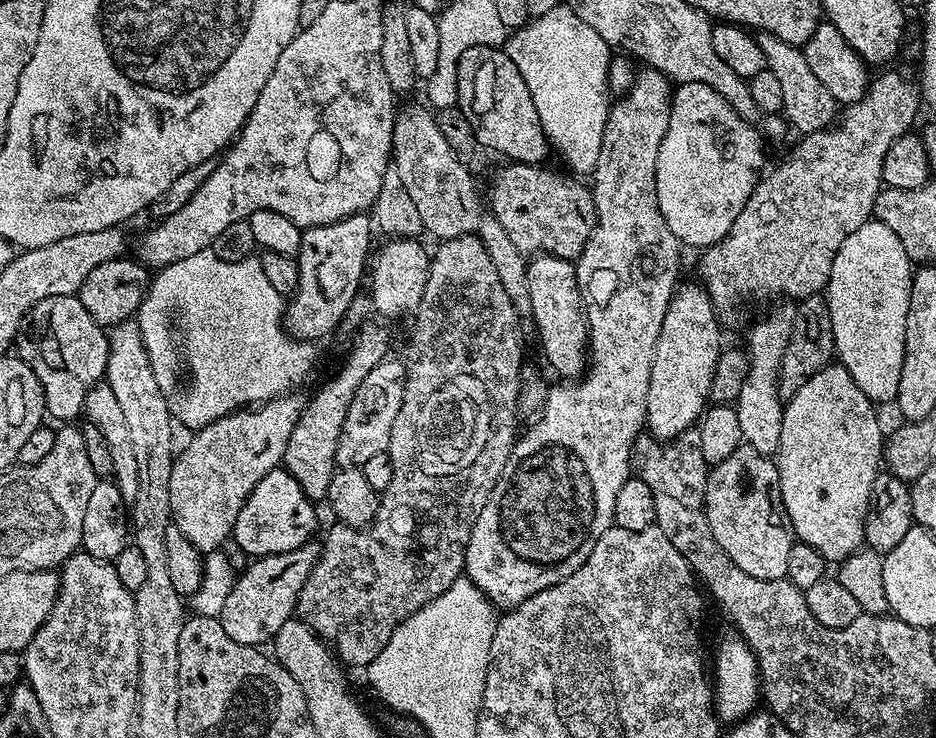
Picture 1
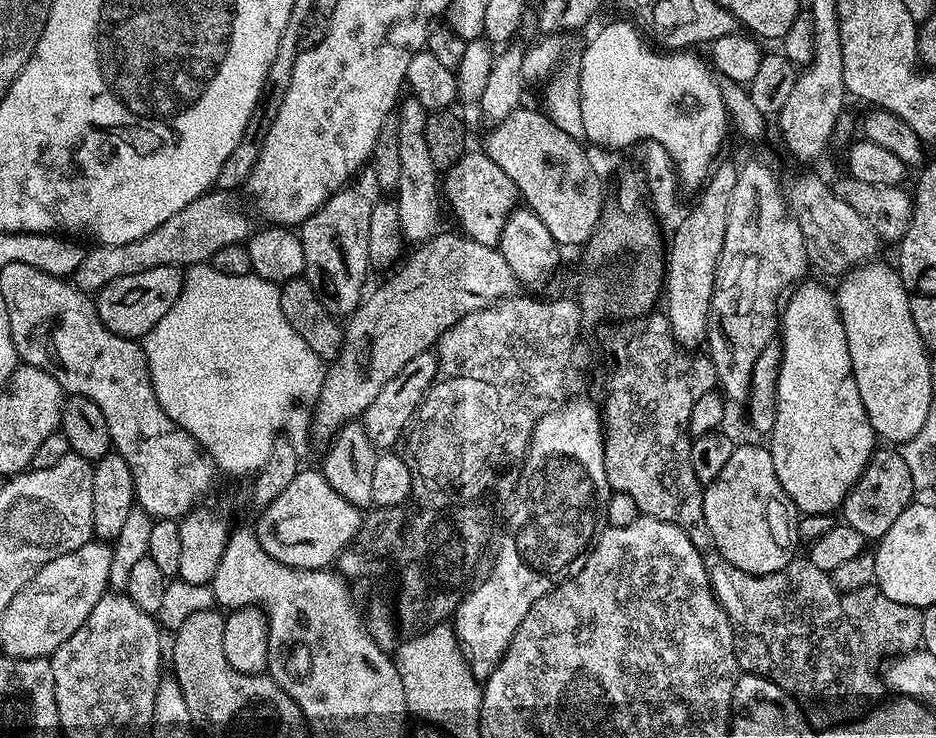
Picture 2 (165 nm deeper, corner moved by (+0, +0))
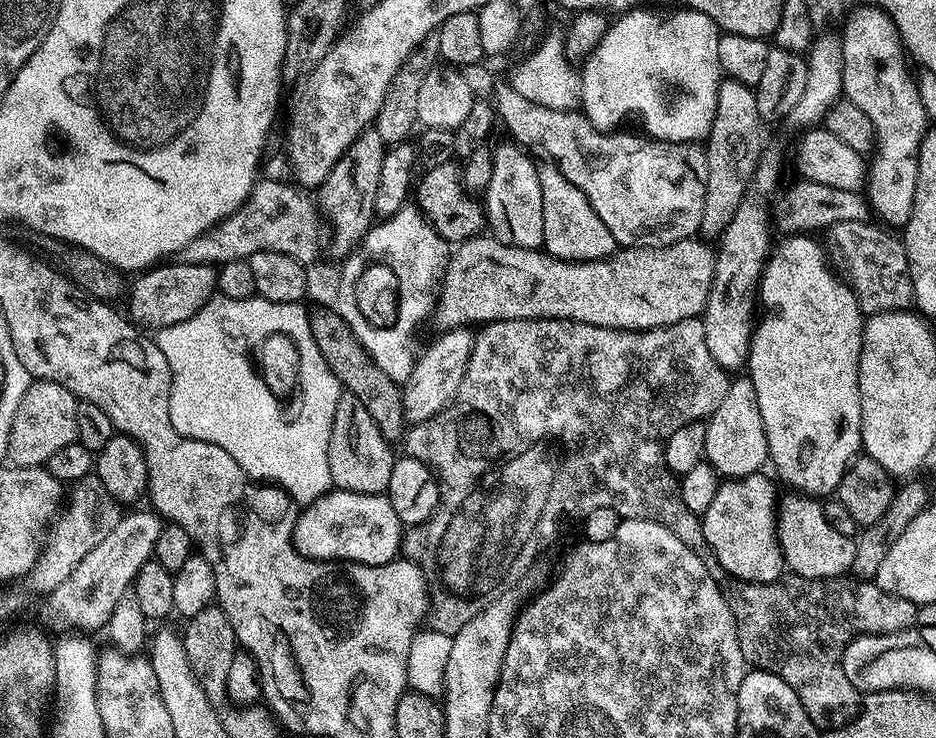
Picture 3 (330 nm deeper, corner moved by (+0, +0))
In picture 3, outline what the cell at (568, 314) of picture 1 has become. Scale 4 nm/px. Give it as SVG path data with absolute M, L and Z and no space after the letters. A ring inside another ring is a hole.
M507 143L491 149L490 182L482 192L484 196L482 207L486 213L486 224L491 235L503 244L508 244L512 248L539 249L544 243L540 168L532 161L535 159L519 144Z

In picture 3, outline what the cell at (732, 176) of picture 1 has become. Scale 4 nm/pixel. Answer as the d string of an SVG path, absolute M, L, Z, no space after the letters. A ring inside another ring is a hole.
M641 6L623 13L617 20L620 20L617 24L616 21L609 23L608 33L582 65L580 94L584 115L591 124L616 126L620 116L637 112L644 123L643 131L649 137L703 141L710 126L714 126L714 114L718 110L718 86L722 79L718 62L720 27L706 14L687 6L681 6L677 12L655 12L652 8Z

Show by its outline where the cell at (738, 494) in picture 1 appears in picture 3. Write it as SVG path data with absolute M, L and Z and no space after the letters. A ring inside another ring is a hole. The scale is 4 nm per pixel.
M758 471L741 479L727 479L714 494L710 510L702 514L704 537L725 573L752 584L774 582L786 572L784 550L776 537L778 491L764 475Z

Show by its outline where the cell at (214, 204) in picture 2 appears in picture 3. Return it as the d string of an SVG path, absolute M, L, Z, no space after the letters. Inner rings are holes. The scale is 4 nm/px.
M261 179L239 211L208 232L198 234L194 242L179 252L179 263L219 266L226 262L246 260L262 250L274 250L278 254L290 254L290 258L300 264L312 266L324 248L326 220L320 204L313 197L311 200L308 197L311 195L303 187L292 184Z

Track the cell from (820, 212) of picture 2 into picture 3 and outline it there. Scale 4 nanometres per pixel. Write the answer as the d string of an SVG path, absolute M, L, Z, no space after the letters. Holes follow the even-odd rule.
M842 222L830 229L832 240L840 251L846 278L856 291L860 308L868 316L879 312L903 312L914 304L908 259L903 239L876 222Z

